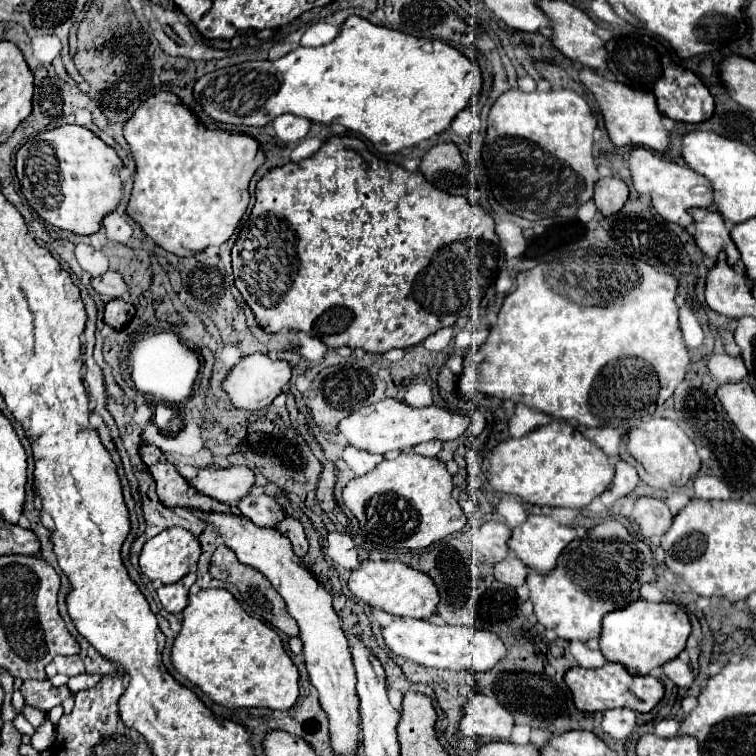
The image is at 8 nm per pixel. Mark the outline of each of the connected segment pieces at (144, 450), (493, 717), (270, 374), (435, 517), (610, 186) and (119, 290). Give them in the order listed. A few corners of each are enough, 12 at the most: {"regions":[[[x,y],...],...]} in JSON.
{"regions":[[[143,442],[139,454],[167,508],[235,512],[195,492],[157,446]],[[485,694],[461,710],[467,738],[509,740],[513,716]],[[249,354],[221,388],[233,408],[263,410],[291,380],[285,360]],[[401,452],[343,488],[373,542],[465,526],[443,462]],[[619,178],[595,184],[595,204],[603,216],[617,214],[627,202]],[[105,272],[91,286],[105,302],[129,300],[121,274]]]}

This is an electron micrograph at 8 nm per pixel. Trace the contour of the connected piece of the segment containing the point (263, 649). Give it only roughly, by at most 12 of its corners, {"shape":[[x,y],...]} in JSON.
{"shape":[[223,588],[189,594],[175,670],[227,708],[287,710],[299,672]]}

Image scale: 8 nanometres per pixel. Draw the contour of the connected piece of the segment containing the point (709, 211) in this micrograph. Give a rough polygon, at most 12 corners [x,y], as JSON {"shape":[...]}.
{"shape":[[691,208],[695,244],[717,260],[731,266],[739,250],[713,208]]}

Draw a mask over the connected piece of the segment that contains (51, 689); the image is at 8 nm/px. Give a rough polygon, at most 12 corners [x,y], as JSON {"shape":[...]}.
{"shape":[[49,680],[21,686],[25,704],[47,712],[71,692]]}

